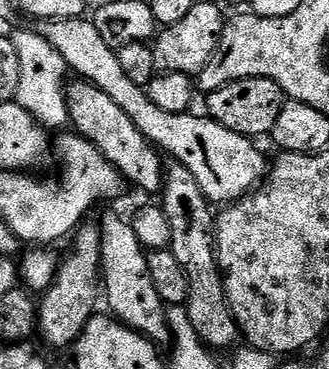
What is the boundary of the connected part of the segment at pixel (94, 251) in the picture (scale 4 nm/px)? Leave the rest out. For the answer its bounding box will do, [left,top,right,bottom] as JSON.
[37,225,102,351]

